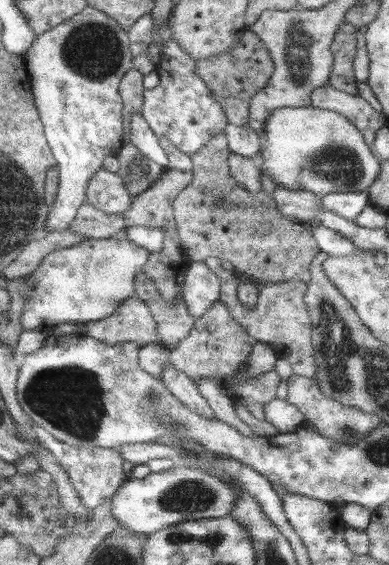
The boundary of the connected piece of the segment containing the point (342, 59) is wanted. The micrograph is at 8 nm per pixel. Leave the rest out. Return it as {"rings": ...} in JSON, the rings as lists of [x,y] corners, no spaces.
{"rings":[[[349,23],[340,25],[331,45],[332,72],[328,83],[335,89],[358,95],[356,77],[354,76],[354,59],[356,56],[356,35],[359,30]]]}

